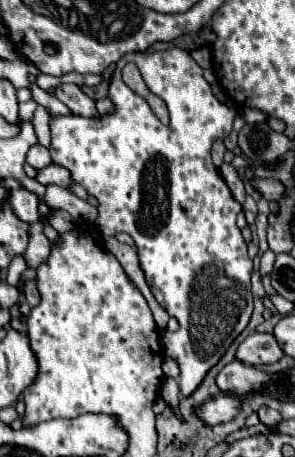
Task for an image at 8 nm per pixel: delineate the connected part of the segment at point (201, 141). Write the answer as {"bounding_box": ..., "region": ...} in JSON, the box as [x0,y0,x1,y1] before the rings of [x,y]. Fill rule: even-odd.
{"bounding_box":[51,48,253,396],"region":[[[169,48],[153,54],[125,54],[117,62],[111,78],[109,98],[115,102],[113,114],[97,118],[83,118],[75,114],[51,118],[51,158],[55,164],[65,166],[73,180],[87,190],[87,194],[99,200],[99,218],[95,226],[102,237],[120,232],[133,236],[139,262],[153,296],[169,312],[169,316],[179,320],[179,330],[165,334],[161,344],[165,354],[179,362],[179,390],[183,396],[189,396],[203,382],[209,368],[219,362],[231,342],[243,332],[253,312],[249,282],[253,262],[247,256],[247,244],[237,228],[237,214],[243,208],[233,198],[219,170],[213,166],[209,152],[215,138],[229,136],[237,112],[213,96],[211,86],[203,78],[203,68],[181,48]],[[127,62],[133,62],[139,68],[147,88],[165,100],[171,118],[169,126],[163,126],[149,104],[121,80],[121,68]]]}

